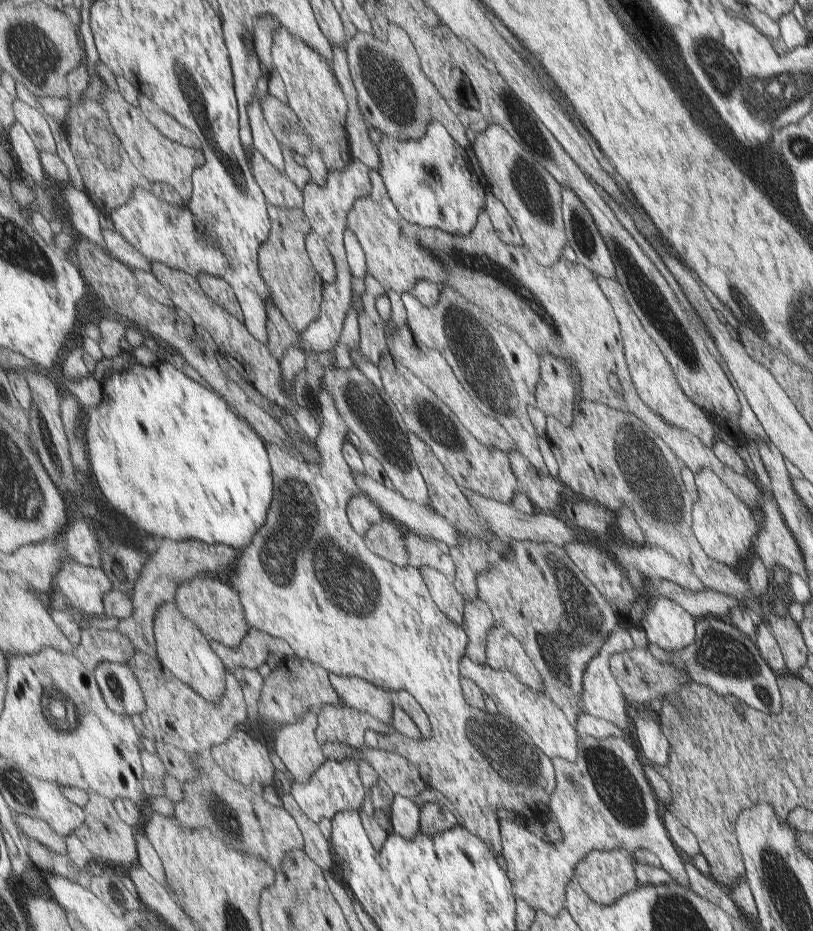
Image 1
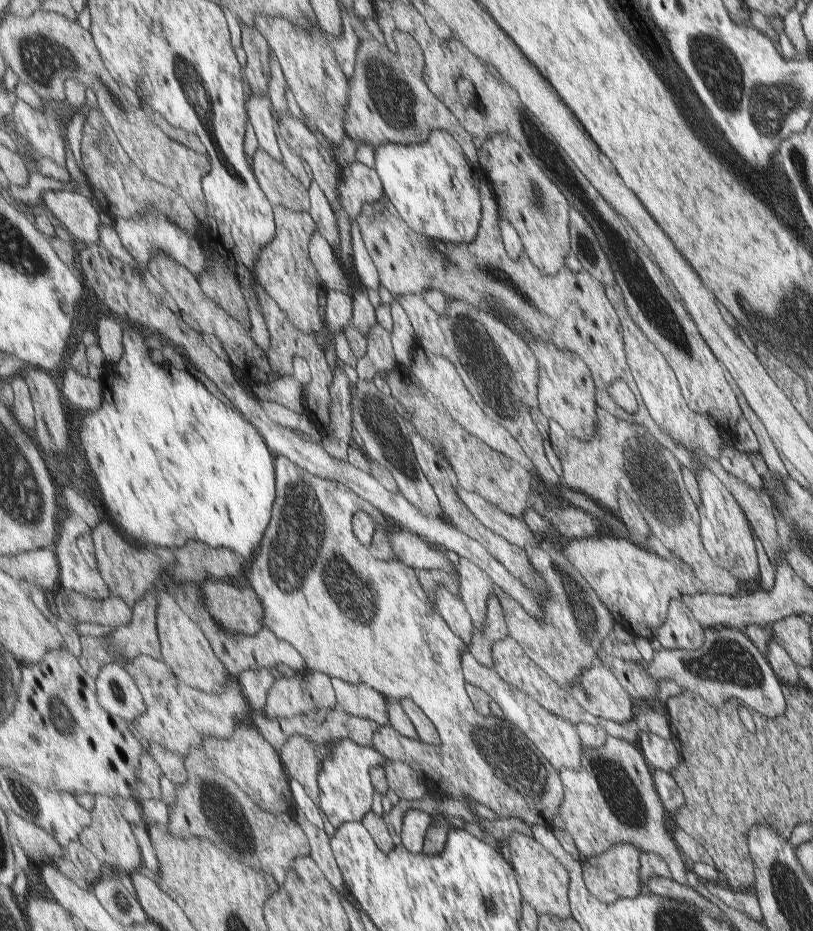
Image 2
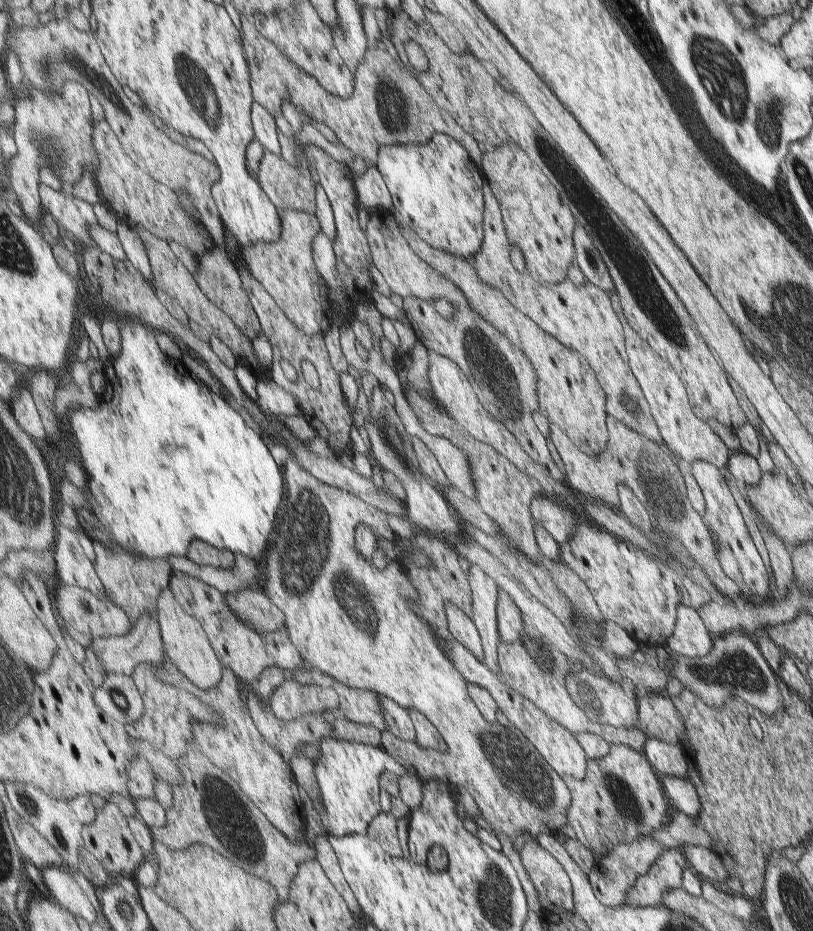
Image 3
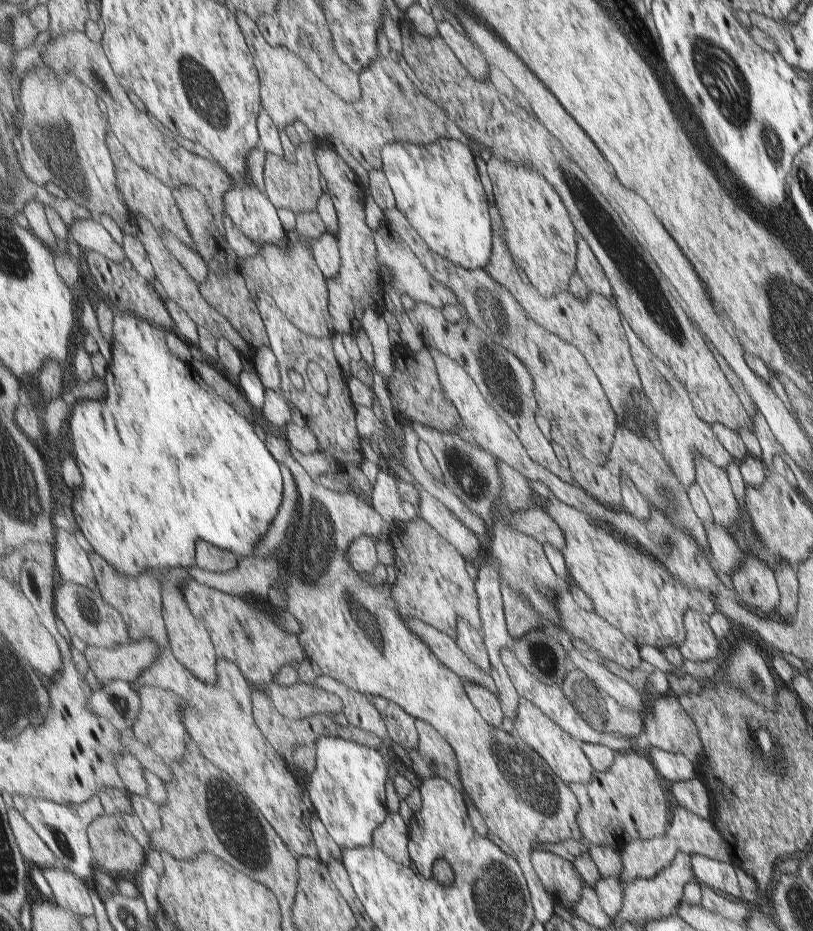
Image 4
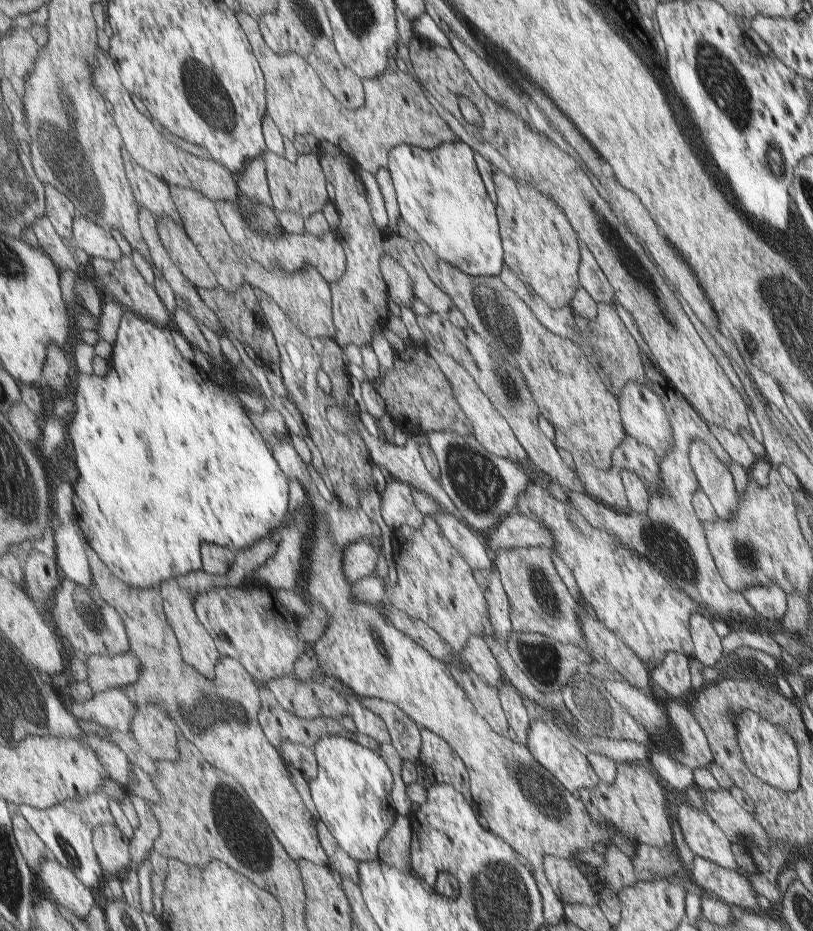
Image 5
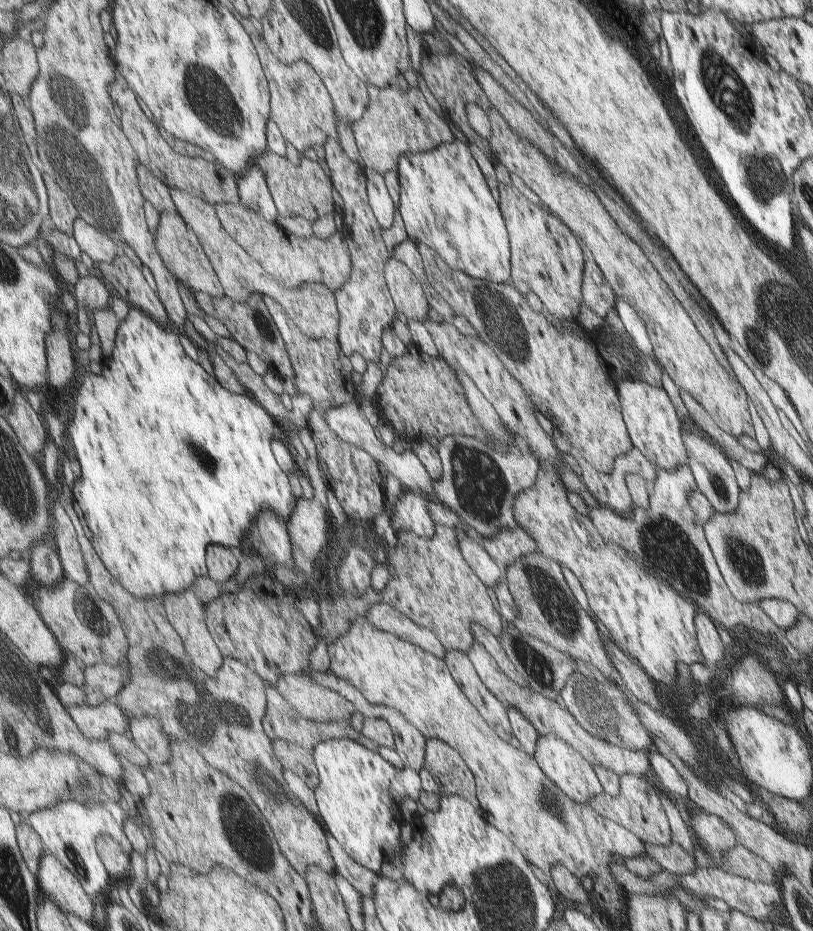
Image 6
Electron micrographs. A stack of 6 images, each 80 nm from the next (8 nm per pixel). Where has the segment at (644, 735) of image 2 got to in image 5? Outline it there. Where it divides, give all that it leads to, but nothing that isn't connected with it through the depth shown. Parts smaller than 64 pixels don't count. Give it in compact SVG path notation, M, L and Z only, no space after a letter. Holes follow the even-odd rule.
M653 752L648 761L661 782L671 786L673 790L684 792L687 788L693 786L694 781L686 766L671 758L671 756L667 756L665 752Z

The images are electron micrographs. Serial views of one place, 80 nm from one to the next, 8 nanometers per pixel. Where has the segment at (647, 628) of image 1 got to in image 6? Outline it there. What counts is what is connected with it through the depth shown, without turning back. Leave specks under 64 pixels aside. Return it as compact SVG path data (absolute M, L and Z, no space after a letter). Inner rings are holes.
M703 612L695 614L696 637L700 653L706 660L706 664L712 667L719 667L723 658L725 646L715 631L712 620Z

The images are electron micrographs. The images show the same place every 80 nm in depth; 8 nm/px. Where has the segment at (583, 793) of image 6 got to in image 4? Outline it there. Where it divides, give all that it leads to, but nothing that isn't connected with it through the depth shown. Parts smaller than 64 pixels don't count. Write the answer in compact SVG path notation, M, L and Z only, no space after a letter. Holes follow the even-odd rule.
M531 701L521 702L519 717L513 721L517 735L539 756L548 762L554 773L566 784L587 784L592 780L592 766L581 750L581 744L572 734L561 728L543 709L535 706Z

